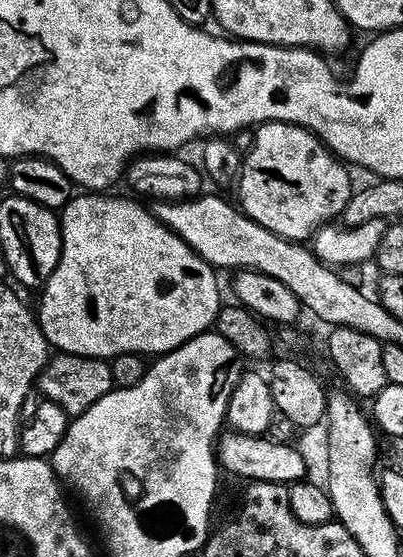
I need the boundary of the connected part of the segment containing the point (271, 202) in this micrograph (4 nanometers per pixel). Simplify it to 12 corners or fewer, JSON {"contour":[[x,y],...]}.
{"contour":[[266,121],[238,208],[286,241],[330,222],[344,166],[310,129]]}

